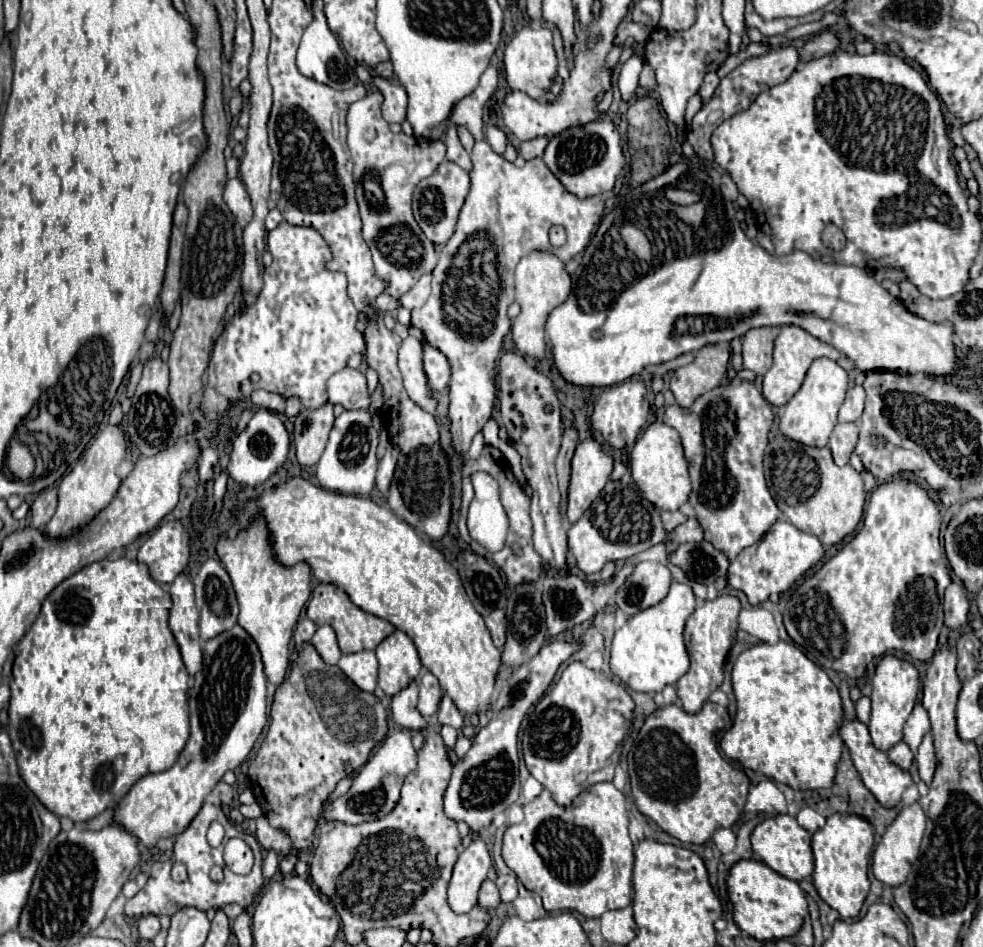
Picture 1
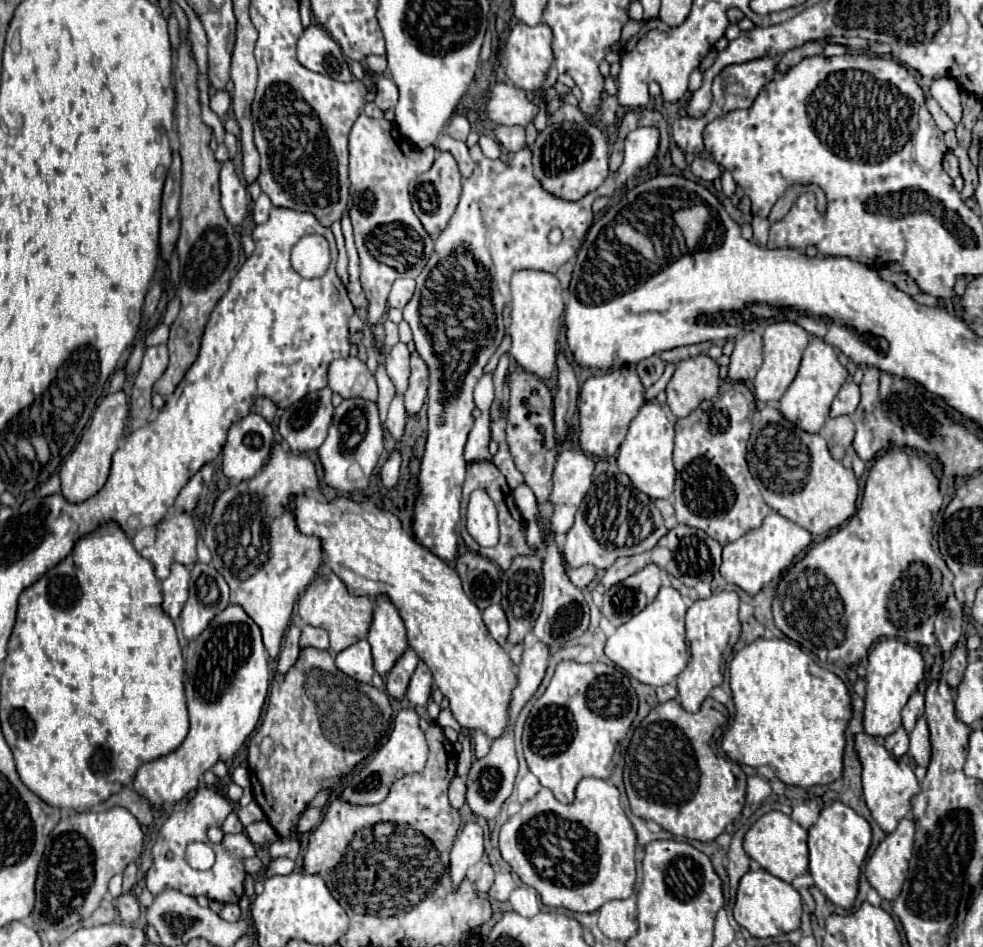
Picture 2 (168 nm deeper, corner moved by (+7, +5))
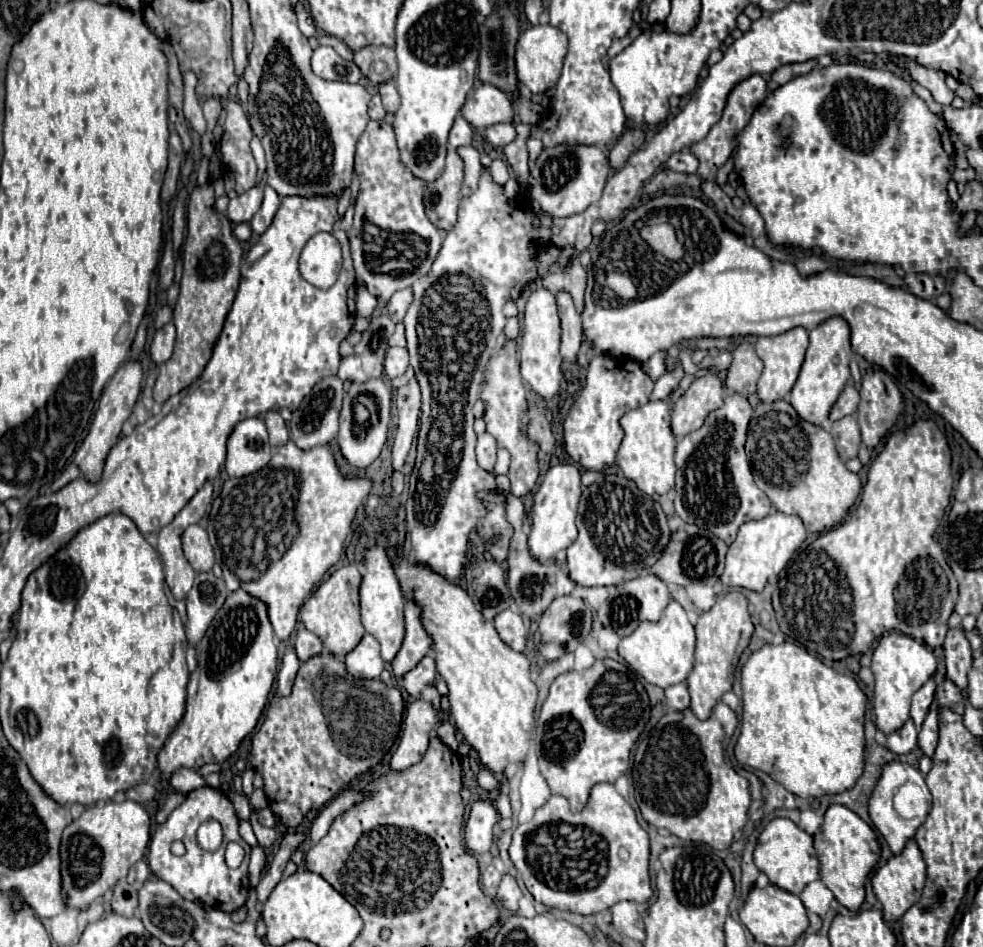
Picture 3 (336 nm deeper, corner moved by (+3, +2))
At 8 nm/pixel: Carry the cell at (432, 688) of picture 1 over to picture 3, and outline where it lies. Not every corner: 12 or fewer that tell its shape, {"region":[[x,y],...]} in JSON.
{"region":[[425,656],[401,678],[413,698],[435,680],[435,660]]}

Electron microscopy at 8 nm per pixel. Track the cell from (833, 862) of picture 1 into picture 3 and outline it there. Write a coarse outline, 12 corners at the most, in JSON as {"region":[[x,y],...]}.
{"region":[[841,804],[815,836],[821,880],[852,912],[881,856],[871,826]]}

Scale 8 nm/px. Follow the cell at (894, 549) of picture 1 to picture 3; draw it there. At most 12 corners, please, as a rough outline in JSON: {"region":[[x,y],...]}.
{"region":[[933,420],[893,432],[861,502],[779,580],[823,660],[889,630],[941,646],[957,588]]}

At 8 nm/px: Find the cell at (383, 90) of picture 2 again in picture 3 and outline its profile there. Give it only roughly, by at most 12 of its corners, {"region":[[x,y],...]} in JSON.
{"region":[[393,82],[381,84],[379,94],[387,112],[397,112],[399,92]]}

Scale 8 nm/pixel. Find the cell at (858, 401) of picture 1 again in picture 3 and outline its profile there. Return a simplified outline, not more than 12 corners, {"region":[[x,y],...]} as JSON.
{"region":[[849,384],[833,404],[829,420],[855,414],[859,392]]}

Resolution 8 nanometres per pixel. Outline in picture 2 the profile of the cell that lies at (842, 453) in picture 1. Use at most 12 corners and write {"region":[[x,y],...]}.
{"region":[[851,417],[829,419],[819,435],[841,461],[855,437]]}

